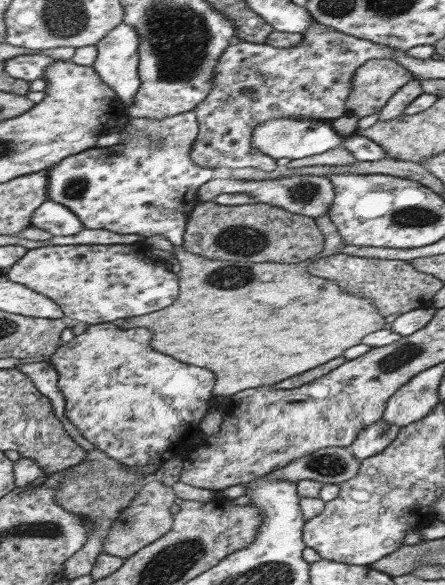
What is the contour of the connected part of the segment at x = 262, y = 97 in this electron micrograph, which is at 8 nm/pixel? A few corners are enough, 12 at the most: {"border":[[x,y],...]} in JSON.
{"border":[[319,23],[287,49],[239,40],[193,108],[203,168],[275,170],[251,143],[279,117],[346,114],[392,48]]}

